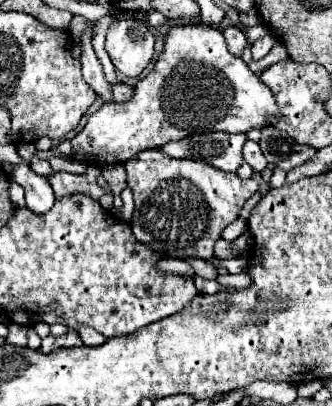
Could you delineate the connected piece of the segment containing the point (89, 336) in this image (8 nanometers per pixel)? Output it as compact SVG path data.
M78 326L78 328L74 328L74 330L78 332L78 336L82 338L82 342L84 342L86 346L100 346L100 344L106 340L104 334L92 330L90 326Z

